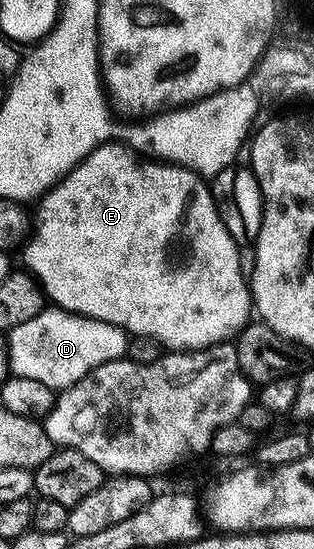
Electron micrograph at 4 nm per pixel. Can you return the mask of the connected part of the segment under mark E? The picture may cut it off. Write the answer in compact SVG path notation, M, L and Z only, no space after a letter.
M122 141L102 143L93 153L84 157L78 165L68 173L57 186L51 188L38 200L35 215L33 211L33 230L29 238L22 244L23 263L44 296L51 299L60 311L68 311L73 315L84 315L89 319L103 321L109 325L117 325L127 332L128 336L144 335L157 337L165 349L178 353L181 351L203 351L207 347L216 347L218 343L234 340L239 332L247 326L253 315L251 288L243 263L239 260L241 248L233 241L231 230L221 221L219 205L215 202L212 188L207 188L208 180L195 171L179 167L176 163L164 163L150 157L144 157L138 151L128 147Z

